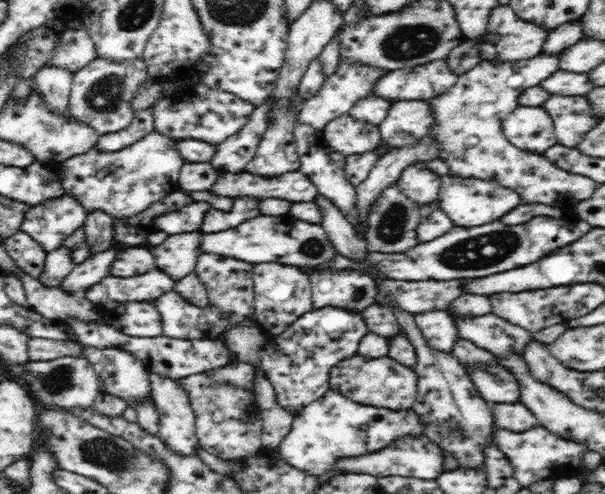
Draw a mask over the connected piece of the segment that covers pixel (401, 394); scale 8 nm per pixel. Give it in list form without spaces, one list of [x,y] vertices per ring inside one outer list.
[[[354,356],[338,362],[329,373],[330,389],[338,391],[354,402],[364,406],[375,406],[387,412],[407,409],[416,402],[418,377],[414,369],[408,368],[396,360]]]

